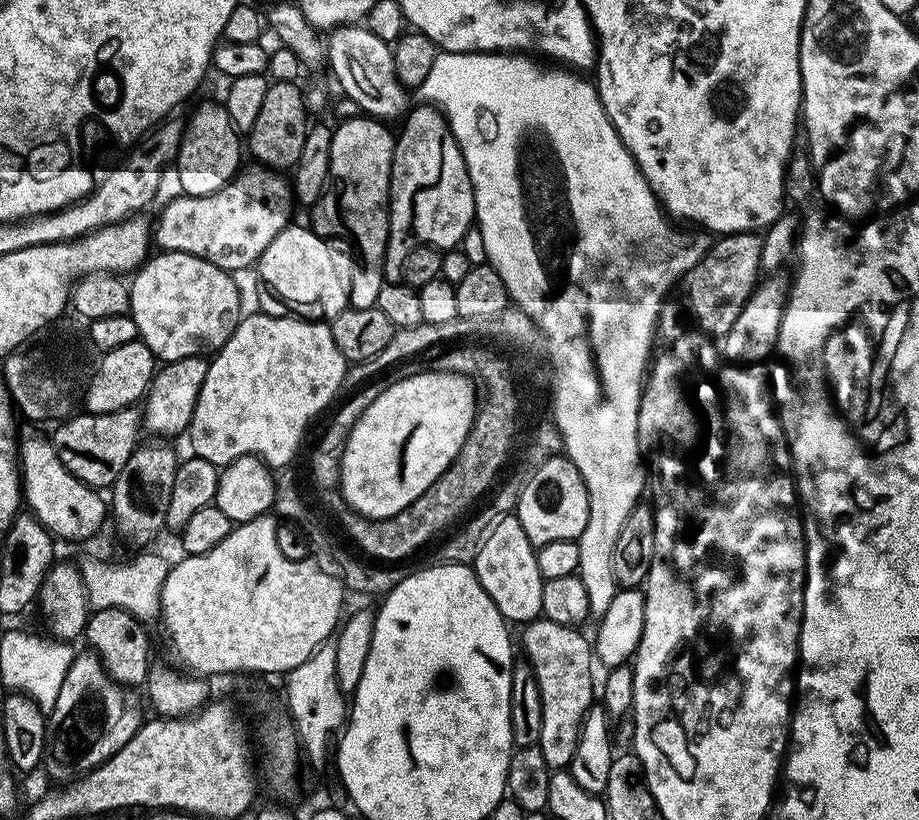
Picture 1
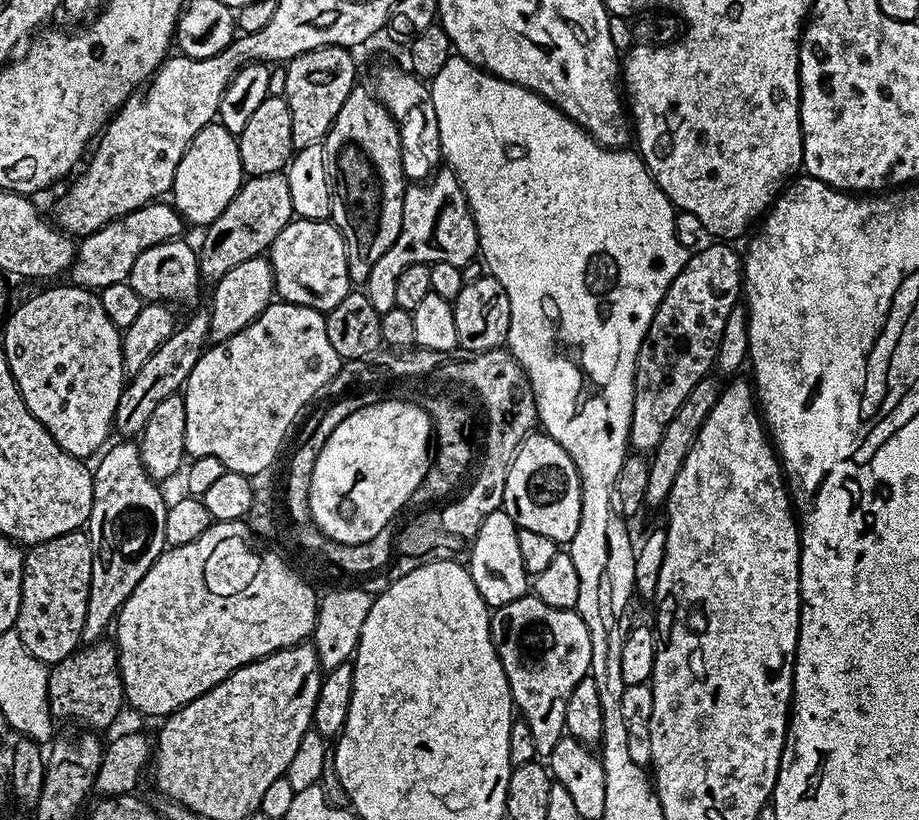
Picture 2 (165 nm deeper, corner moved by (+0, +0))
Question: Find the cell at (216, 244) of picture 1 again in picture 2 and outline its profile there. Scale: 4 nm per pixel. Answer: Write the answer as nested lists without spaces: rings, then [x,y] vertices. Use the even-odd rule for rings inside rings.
[[[153,202],[102,226],[94,234],[83,237],[76,249],[76,259],[71,261],[71,283],[78,288],[99,290],[111,284],[123,284],[128,279],[134,261],[142,250],[158,246],[167,240],[177,239],[186,228],[185,221],[171,203]]]

